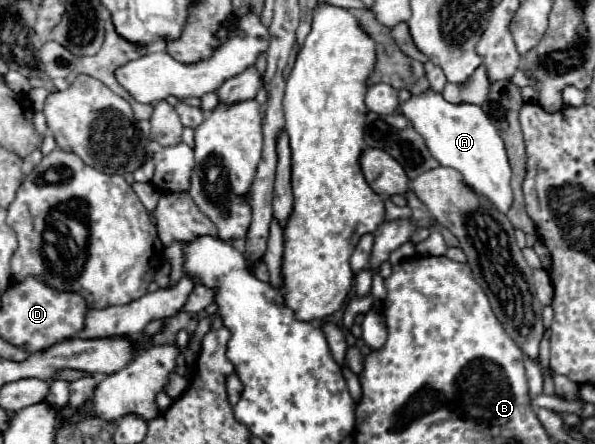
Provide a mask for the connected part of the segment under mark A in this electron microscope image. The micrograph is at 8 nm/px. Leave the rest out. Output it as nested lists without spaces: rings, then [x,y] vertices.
[[[433,88],[411,96],[407,102],[399,106],[401,114],[405,114],[415,130],[425,138],[429,152],[441,166],[455,168],[463,174],[467,186],[477,190],[479,194],[485,194],[497,210],[507,212],[511,206],[511,168],[507,162],[503,140],[489,120],[489,116],[481,110],[477,104],[453,104],[447,102],[441,92],[435,92]]]

